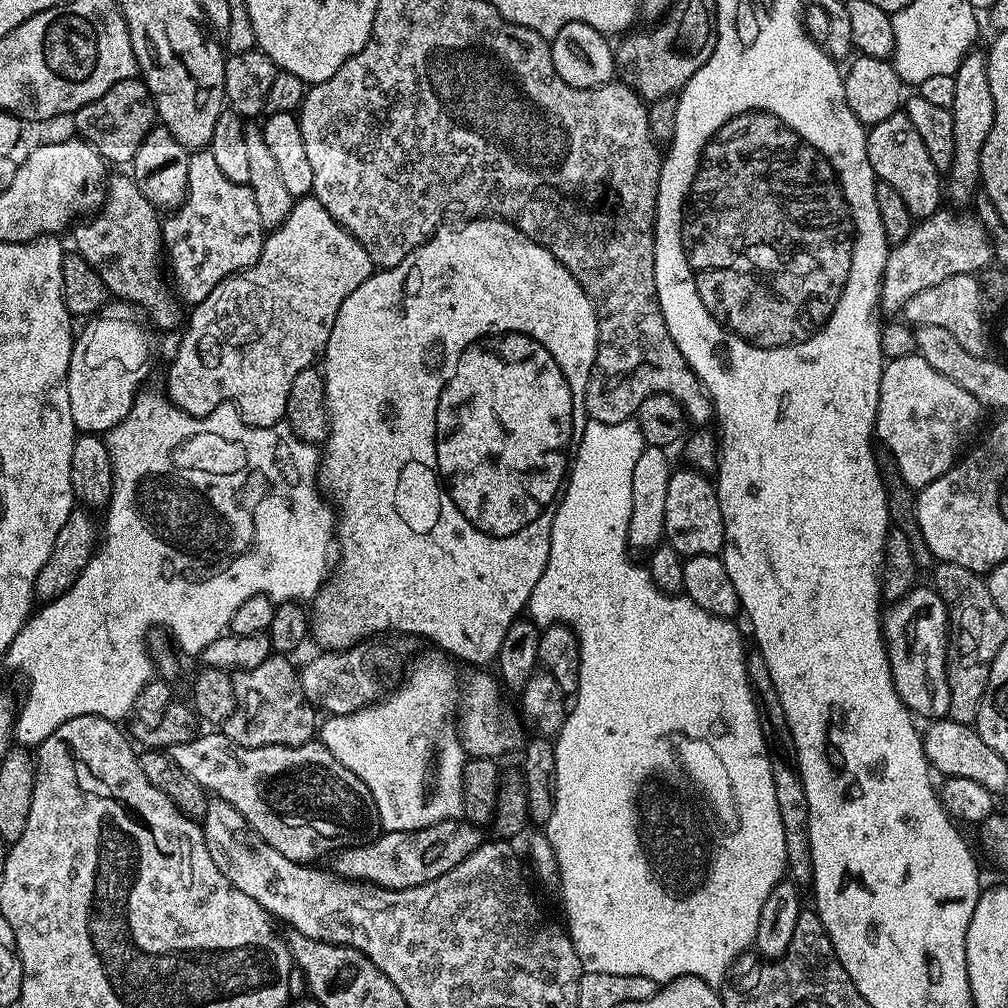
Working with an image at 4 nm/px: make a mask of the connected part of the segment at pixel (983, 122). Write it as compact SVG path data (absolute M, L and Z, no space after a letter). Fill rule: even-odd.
M970 51L953 76L954 102L949 112L954 121L954 159L946 176L946 196L952 200L971 201L977 195L980 184L982 148L994 122L994 100L990 92L987 55L983 51Z

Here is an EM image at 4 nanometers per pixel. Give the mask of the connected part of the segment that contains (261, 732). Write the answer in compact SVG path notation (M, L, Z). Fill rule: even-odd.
M273 654L262 662L262 666L256 666L254 670L237 672L232 676L234 686L234 698L236 709L234 714L222 726L222 730L238 746L257 748L258 746L302 746L313 743L318 732L317 709L302 694L302 686L298 675L297 665L292 665L287 655Z

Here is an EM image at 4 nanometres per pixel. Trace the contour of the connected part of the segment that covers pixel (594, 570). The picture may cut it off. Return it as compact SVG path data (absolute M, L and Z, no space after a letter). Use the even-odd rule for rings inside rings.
M635 419L613 424L597 420L585 423L582 442L570 464L564 497L558 506L558 514L554 514L554 526L550 530L550 558L546 562L546 570L542 570L542 578L538 578L528 599L526 612L533 624L541 629L552 624L567 624L576 635L580 647L580 673L574 693L576 700L571 705L576 712L576 732L568 732L568 736L564 736L564 764L560 764L559 780L564 780L572 768L588 768L588 784L576 776L576 788L560 788L560 804L554 802L554 810L548 819L552 823L552 837L548 841L550 846L556 844L554 854L560 852L556 870L558 889L564 895L564 912L568 915L566 931L576 947L584 972L641 976L650 978L657 986L663 986L680 976L693 976L706 985L720 986L725 983L736 956L742 955L744 949L755 943L762 906L781 879L781 862L788 859L786 834L782 834L782 814L778 811L778 798L774 793L774 774L770 774L770 758L762 738L756 696L748 681L746 647L740 641L733 621L710 615L689 596L658 590L647 567L640 565L639 568L632 564L633 557L628 546L630 477L634 474L638 454L642 454L645 446ZM636 808L640 808L640 828L636 828ZM572 812L576 812L576 824L580 824L580 830L576 830L576 824L572 824ZM564 832L572 832L574 838L564 840ZM652 832L656 832L656 836L664 832L668 840L664 840L664 844L656 844L656 840L650 838Z

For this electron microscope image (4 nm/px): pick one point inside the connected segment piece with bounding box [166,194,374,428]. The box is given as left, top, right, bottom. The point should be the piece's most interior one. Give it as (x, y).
(254, 333)

